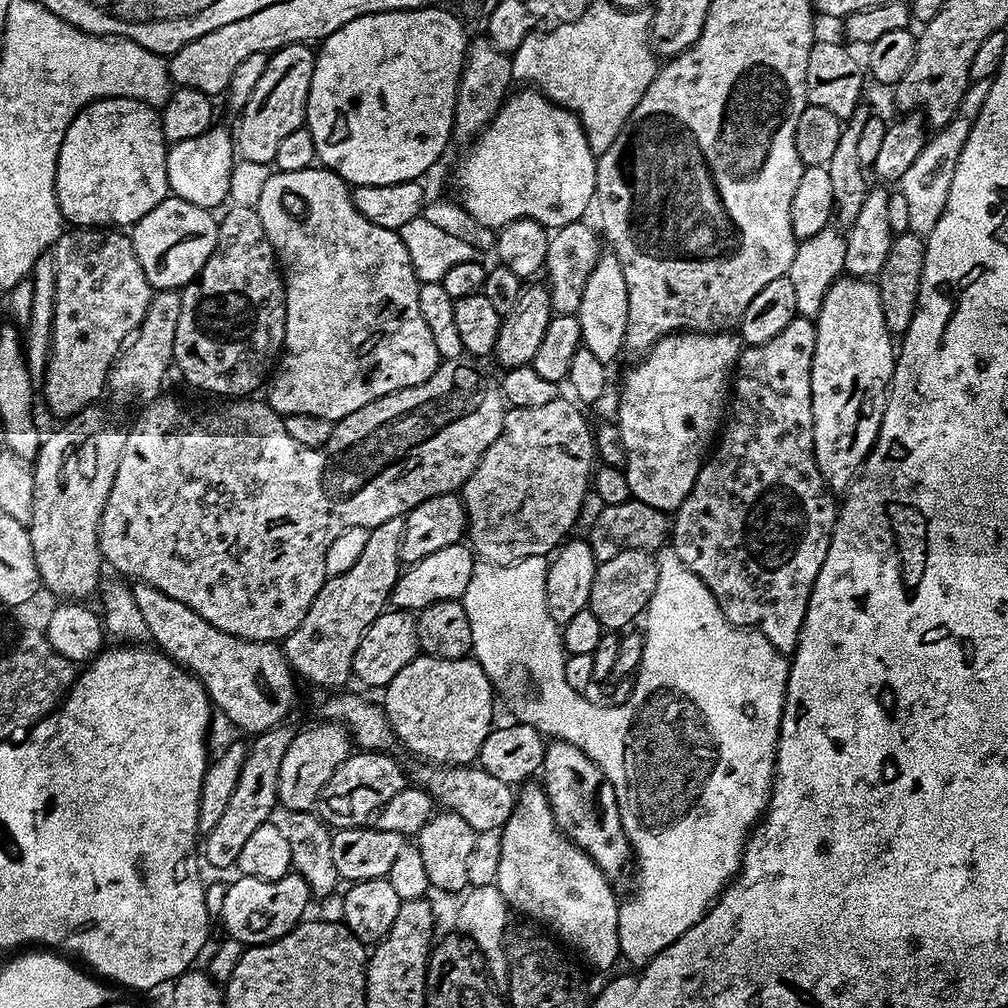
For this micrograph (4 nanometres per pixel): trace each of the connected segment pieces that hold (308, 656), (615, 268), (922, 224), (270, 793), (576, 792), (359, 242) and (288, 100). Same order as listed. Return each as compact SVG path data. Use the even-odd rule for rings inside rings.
M395 516L382 526L371 529L366 538L366 547L358 554L358 562L337 576L328 576L322 590L310 602L310 610L302 618L302 622L289 636L284 637L282 647L288 663L292 665L293 673L301 681L313 680L316 684L344 684L350 680L354 650L358 650L358 642L362 642L362 634L389 607L392 588L400 578L402 561L400 559L400 543L404 533L404 516Z
M601 251L596 258L594 270L586 278L586 286L582 290L582 302L580 309L576 311L577 318L580 320L580 338L582 346L594 354L605 366L611 365L611 360L620 352L620 347L625 347L628 334L628 291L626 290L626 278L622 274L622 266L618 258L610 251Z
M991 79L974 80L969 83L968 89L964 92L962 102L958 106L956 113L950 118L950 122L935 133L936 137L933 140L931 137L925 143L924 148L918 154L918 158L914 158L914 166L910 166L910 170L906 170L906 174L898 181L898 191L906 194L906 206L910 206L911 231L927 234L934 230L934 226L946 206L946 198L950 194L950 178L954 178L954 166L962 154L962 146L966 146L966 138L970 138L970 130L982 110L982 102L986 102L986 94L990 90L991 85Z
M277 726L269 728L267 732L261 732L255 737L253 744L247 745L244 754L244 764L238 774L238 780L234 786L234 792L230 794L230 802L226 802L226 810L222 810L222 818L218 818L218 822L214 822L214 826L210 831L203 833L202 844L204 840L204 856L202 852L202 860L205 865L208 864L212 868L229 868L235 865L238 854L242 850L243 843L246 838L250 838L250 834L263 824L269 823L272 807L277 807L276 783L278 782L278 770L282 762L282 754L286 754L286 746L292 741L293 729L288 726Z
M556 738L544 749L542 787L548 796L556 826L606 874L620 872L624 863L630 860L630 845L624 835L624 827L618 818L600 824L600 808L596 805L596 795L602 788L600 767L578 746ZM553 743L553 744L552 744Z
M313 166L306 170L290 170L289 172L273 171L262 188L261 197L254 207L254 213L260 224L263 235L272 243L276 251L276 259L282 269L284 278L284 311L286 312L286 330L284 331L283 355L279 357L278 367L271 377L272 389L266 395L267 403L274 411L285 417L292 415L319 416L321 420L335 422L343 416L349 416L354 410L382 398L386 394L396 392L399 388L418 386L430 378L440 367L442 361L438 354L438 346L434 346L434 337L430 335L430 326L422 318L422 306L418 306L418 294L421 282L412 268L410 254L400 240L399 231L374 226L352 205L352 193L349 185L338 173L323 166Z
M307 43L288 44L269 55L265 72L254 86L249 101L238 112L240 121L237 122L236 128L234 127L235 155L241 161L271 165L276 159L280 143L288 135L294 134L294 130L305 127L308 118L308 91L317 57L317 53L308 48L311 47Z

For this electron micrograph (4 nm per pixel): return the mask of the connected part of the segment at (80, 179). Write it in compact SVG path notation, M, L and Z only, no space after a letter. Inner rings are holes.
M112 96L109 100L95 100L93 104L87 104L87 106L74 117L72 124L64 135L64 141L60 147L58 162L56 163L56 201L60 207L61 217L63 217L67 223L69 220L69 225L134 226L146 214L150 214L150 210L154 210L154 206L158 206L163 200L168 199L169 195L166 141L162 134L162 126L160 125L160 117L157 109L148 107L143 100L131 100L125 96Z

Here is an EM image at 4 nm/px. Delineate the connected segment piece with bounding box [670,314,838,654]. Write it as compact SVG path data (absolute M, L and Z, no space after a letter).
M797 314L781 332L774 334L769 340L763 340L761 344L741 347L740 356L736 359L734 379L730 384L730 415L714 444L716 456L709 455L701 464L700 473L690 494L686 494L680 507L675 509L674 519L670 524L670 547L678 554L678 558L682 558L682 562L691 572L698 574L698 578L702 578L702 582L714 594L724 617L731 624L737 624L739 628L755 628L782 654L791 654L796 651L800 627L808 609L808 598L812 593L812 583L818 578L818 570L822 570L822 562L826 558L826 550L832 537L832 527L835 526L838 515L837 501L832 501L833 497L826 491L826 485L818 470L818 462L814 454L814 430L812 429L814 418L812 417L810 374L812 373L815 345L815 323L809 317Z

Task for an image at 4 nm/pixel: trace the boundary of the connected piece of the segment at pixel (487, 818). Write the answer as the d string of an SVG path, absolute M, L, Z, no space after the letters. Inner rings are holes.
M435 762L421 763L416 776L419 787L427 789L433 801L441 809L458 814L470 822L473 830L478 832L494 832L508 821L513 808L516 807L517 793L513 785L499 781L493 774L482 767L466 764L442 764Z

